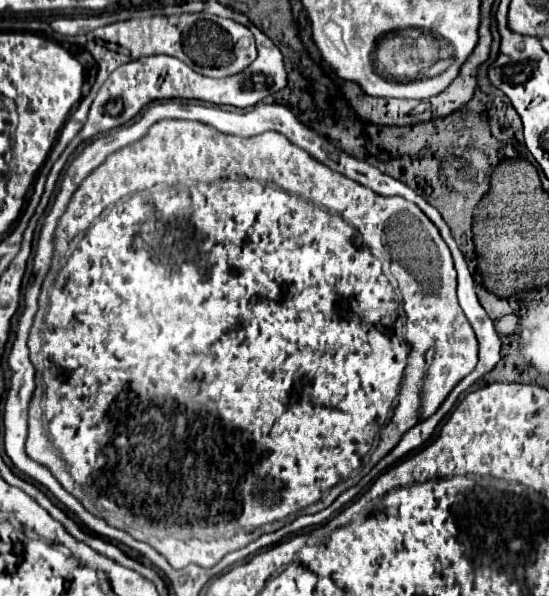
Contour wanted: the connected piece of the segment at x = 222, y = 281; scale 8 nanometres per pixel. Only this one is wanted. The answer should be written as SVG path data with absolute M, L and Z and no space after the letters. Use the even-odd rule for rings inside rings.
M195 120L157 122L149 128L145 140L115 152L115 156L109 156L89 174L73 194L65 218L57 228L55 256L41 288L39 310L29 336L31 362L36 369L36 389L29 408L27 454L57 474L63 488L77 496L95 516L101 516L107 524L151 544L173 562L175 568L183 568L191 562L205 566L205 556L225 556L245 546L245 542L255 540L259 530L271 522L272 525L286 525L295 516L315 514L325 509L345 488L357 484L399 442L399 438L413 428L413 424L429 418L439 408L441 400L445 400L445 394L449 394L453 386L475 368L478 341L457 304L455 286L457 280L451 252L437 226L433 226L413 202L407 202L401 196L381 196L345 178L291 144L279 132L241 138L217 132L213 126ZM235 176L251 180L225 180ZM410 344L413 346L411 360L421 358L421 364L413 368L419 380L403 380ZM427 350L431 350L433 356L429 356ZM375 434L381 434L379 446L365 462Z

